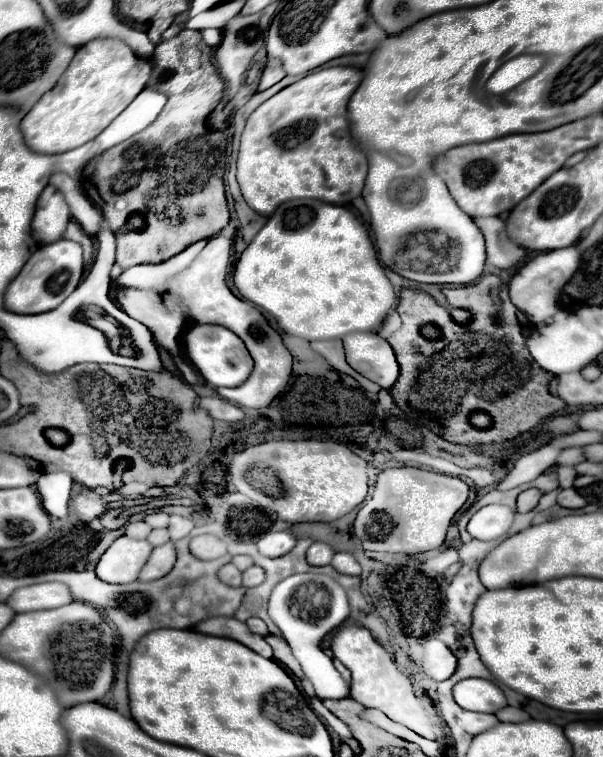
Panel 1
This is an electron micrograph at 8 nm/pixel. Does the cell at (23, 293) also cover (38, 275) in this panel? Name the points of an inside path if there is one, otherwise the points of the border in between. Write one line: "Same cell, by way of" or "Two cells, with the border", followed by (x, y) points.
Same cell, by way of (35, 288)

